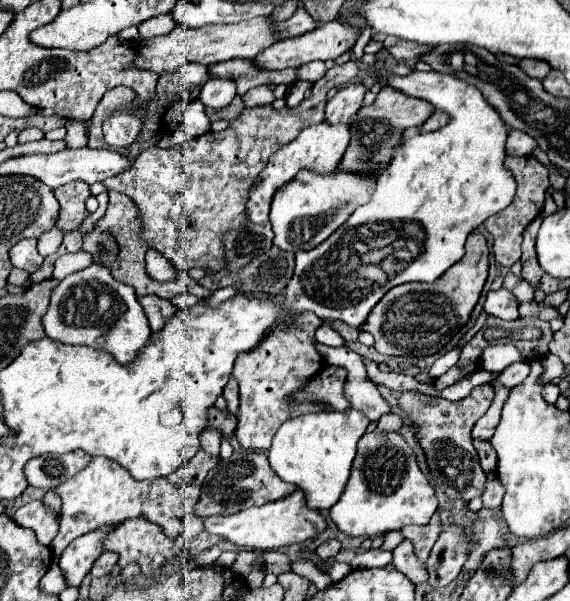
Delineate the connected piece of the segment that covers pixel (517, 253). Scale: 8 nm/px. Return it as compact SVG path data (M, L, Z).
M507 156L505 158L505 166L515 172L515 180L517 180L517 194L515 200L501 210L499 214L491 216L485 220L485 228L487 232L493 236L493 254L495 254L495 262L511 268L517 260L521 260L521 240L523 240L523 232L525 228L541 214L543 204L545 204L545 192L549 190L551 182L549 182L549 168L545 164L541 164L535 156Z

